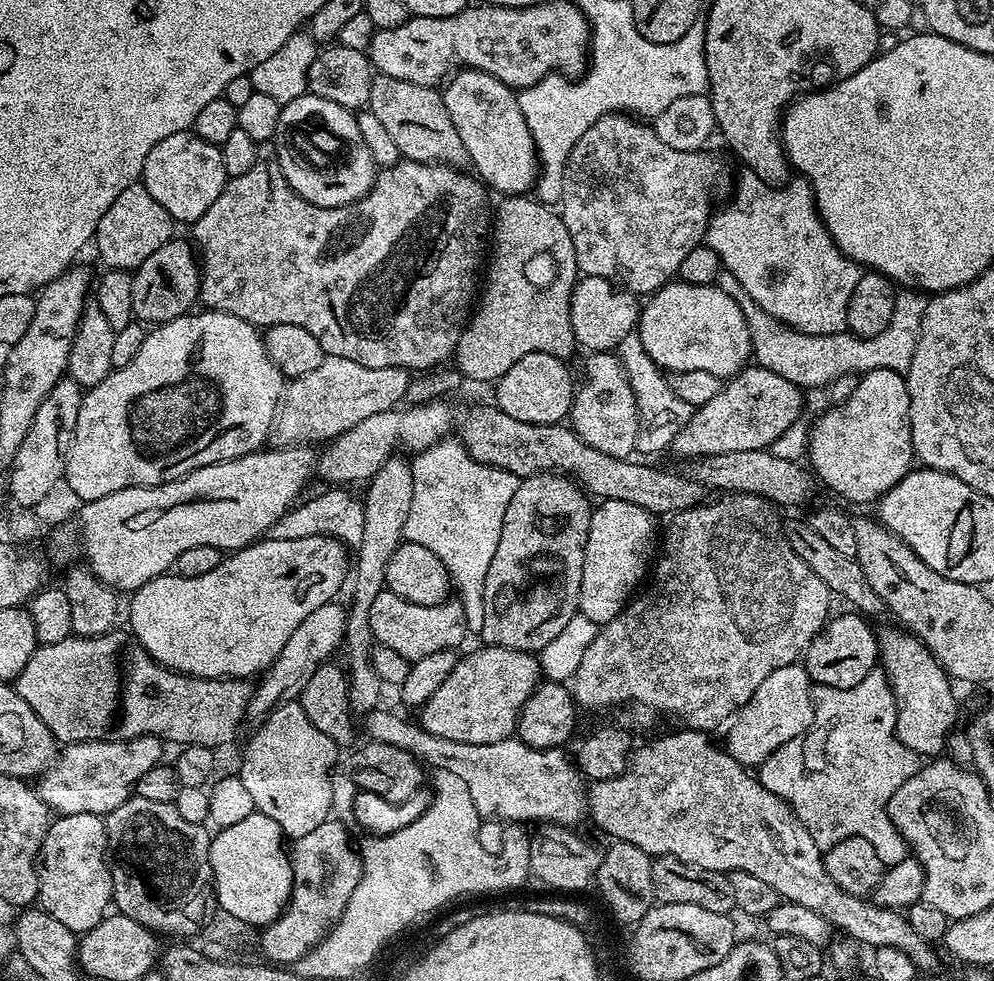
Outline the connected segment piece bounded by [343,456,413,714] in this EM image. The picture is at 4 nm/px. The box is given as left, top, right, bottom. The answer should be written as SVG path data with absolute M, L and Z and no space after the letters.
M395 456L388 459L379 468L377 474L372 476L367 483L366 496L362 498L363 522L360 525L360 535L362 534L360 544L358 546L358 556L354 558L354 572L356 568L356 577L351 577L350 588L352 584L352 608L347 609L348 622L344 631L343 647L348 648L348 660L352 663L352 669L347 669L348 677L348 701L352 707L353 713L367 714L373 712L375 708L381 707L380 691L382 685L378 674L374 674L374 666L372 665L372 645L374 637L370 630L370 606L374 606L374 598L378 598L378 594L385 591L384 583L386 582L386 565L390 562L390 557L397 550L398 546L403 543L404 530L407 515L410 514L410 507L413 501L413 472L411 463L402 456Z

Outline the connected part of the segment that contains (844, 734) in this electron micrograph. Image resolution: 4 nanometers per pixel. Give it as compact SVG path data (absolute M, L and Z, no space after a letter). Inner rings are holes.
M877 666L870 670L870 674L866 674L866 678L862 678L862 682L858 682L858 686L816 686L812 689L812 698L816 705L816 716L811 726L804 731L804 735L786 742L777 752L770 754L764 764L759 765L760 784L766 786L766 790L778 794L778 798L782 798L792 807L792 813L804 821L806 830L810 830L810 838L814 838L821 850L833 848L839 840L848 836L861 836L866 838L866 842L870 842L870 846L874 846L874 850L878 850L878 858L882 858L886 866L902 862L904 857L909 855L908 843L904 841L894 822L890 822L888 799L894 794L894 790L898 790L898 786L902 786L902 782L906 782L906 778L912 775L918 757L906 746L902 746L896 736L896 703L888 685L888 676L883 667ZM808 740L813 740L816 744L808 745ZM808 755L821 755L820 760L824 764L836 760L832 764L833 769L828 768L824 772L824 788L828 791L828 820L811 820L808 817Z

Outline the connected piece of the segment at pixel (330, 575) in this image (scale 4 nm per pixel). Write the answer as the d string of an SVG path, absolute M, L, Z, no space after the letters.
M315 536L314 538L294 538L293 540L270 540L261 538L255 544L247 544L245 548L237 548L231 554L225 555L218 566L210 573L202 577L184 577L179 574L165 574L146 582L146 586L136 589L131 593L129 604L126 604L127 627L137 644L141 644L149 655L155 658L159 664L166 666L175 672L181 672L187 676L198 678L210 678L211 680L248 680L252 676L259 677L268 671L268 667L282 654L282 646L286 646L286 638L298 630L298 622L306 618L306 614L314 614L318 606L326 606L337 599L340 587L345 587L344 571L349 571L350 560L344 557L344 548L339 539L334 536Z

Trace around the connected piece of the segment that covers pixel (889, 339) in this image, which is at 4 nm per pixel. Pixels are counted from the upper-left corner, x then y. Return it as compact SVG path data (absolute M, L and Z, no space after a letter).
M723 268L716 275L716 288L729 294L738 302L742 316L750 333L752 358L761 368L779 374L799 388L818 388L848 374L863 374L874 369L894 370L903 375L913 361L914 350L920 337L921 318L925 312L927 297L916 290L902 290L897 293L894 312L890 323L881 334L863 340L845 330L830 335L808 335L794 331L776 320L739 285L738 278Z

